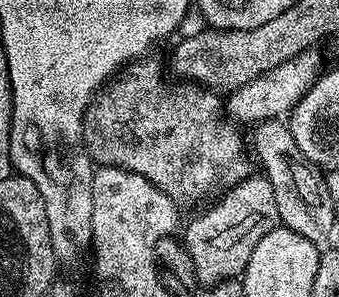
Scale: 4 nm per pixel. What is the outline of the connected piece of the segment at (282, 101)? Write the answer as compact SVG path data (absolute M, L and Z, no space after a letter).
M315 50L301 52L293 58L289 58L289 62L281 62L281 66L261 74L253 82L235 89L226 97L226 115L232 121L238 122L240 125L249 124L248 126L263 120L277 120L286 117L321 75L317 53L318 51Z

